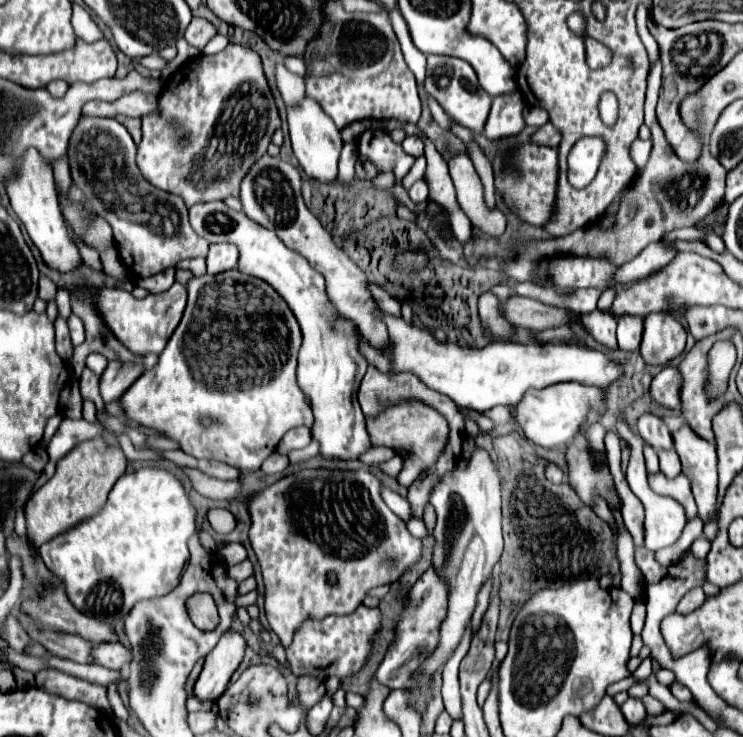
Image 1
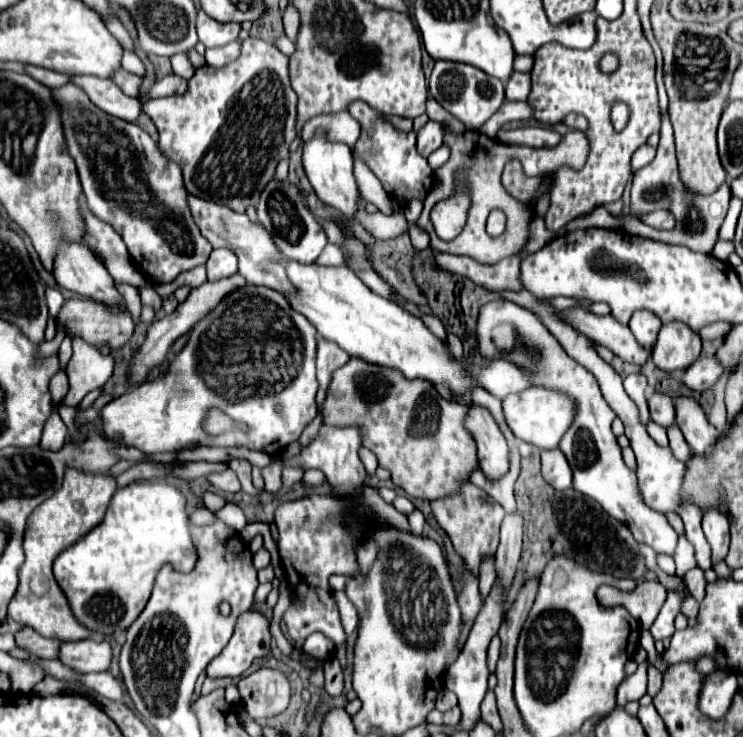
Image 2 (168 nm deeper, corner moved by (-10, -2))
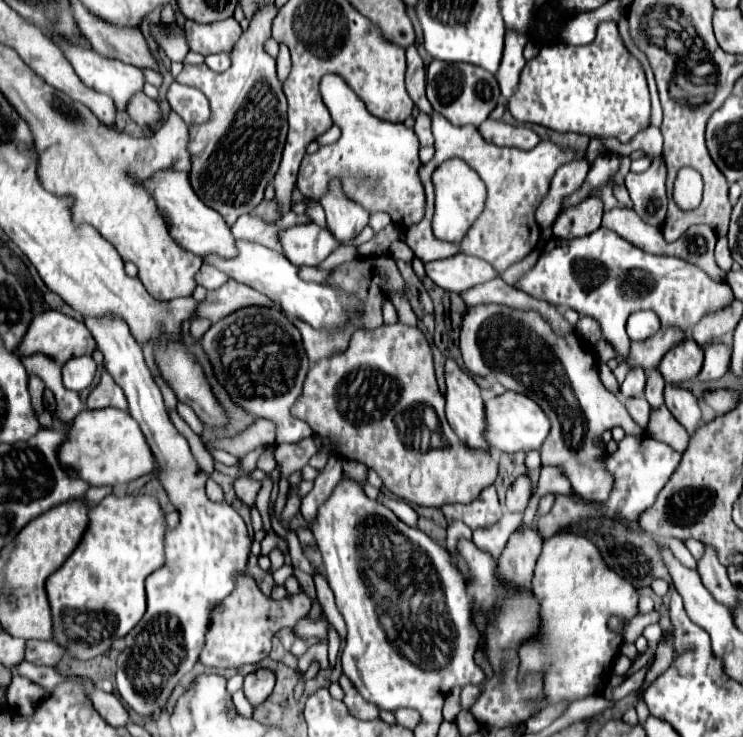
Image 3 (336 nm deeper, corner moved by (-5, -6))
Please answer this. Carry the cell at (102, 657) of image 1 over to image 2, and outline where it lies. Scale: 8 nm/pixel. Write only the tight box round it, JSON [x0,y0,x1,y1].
[58,638,112,674]

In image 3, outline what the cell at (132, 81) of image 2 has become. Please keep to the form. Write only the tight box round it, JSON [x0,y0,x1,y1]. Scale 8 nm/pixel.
[127,92,163,126]

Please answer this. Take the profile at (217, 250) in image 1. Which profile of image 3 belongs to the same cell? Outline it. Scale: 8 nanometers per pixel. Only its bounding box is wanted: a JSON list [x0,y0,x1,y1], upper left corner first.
[195,262,227,290]

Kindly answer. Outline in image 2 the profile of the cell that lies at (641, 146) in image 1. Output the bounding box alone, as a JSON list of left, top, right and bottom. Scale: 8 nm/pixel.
[632,144,656,172]

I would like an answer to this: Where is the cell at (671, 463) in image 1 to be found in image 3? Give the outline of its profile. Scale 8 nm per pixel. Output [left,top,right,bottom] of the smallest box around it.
[647,406,689,454]

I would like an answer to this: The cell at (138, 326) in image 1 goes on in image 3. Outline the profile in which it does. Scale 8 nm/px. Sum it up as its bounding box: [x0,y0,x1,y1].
[21,310,97,364]

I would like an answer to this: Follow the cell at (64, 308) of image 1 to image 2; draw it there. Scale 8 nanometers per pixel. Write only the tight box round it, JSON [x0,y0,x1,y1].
[64,338,114,406]

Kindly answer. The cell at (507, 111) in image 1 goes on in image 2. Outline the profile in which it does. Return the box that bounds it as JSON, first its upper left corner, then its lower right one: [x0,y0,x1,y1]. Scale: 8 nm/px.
[506,72,530,100]

